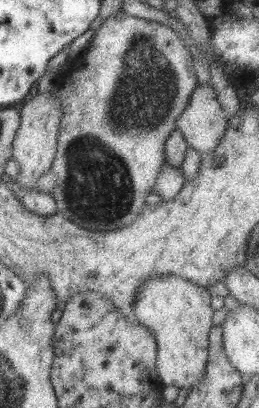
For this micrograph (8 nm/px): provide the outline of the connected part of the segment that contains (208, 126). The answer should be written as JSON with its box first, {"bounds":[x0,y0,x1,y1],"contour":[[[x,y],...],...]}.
{"bounds":[176,84,228,156],"contour":[[[199,84],[176,118],[177,129],[203,156],[210,153],[226,129],[228,115],[210,84]]]}

